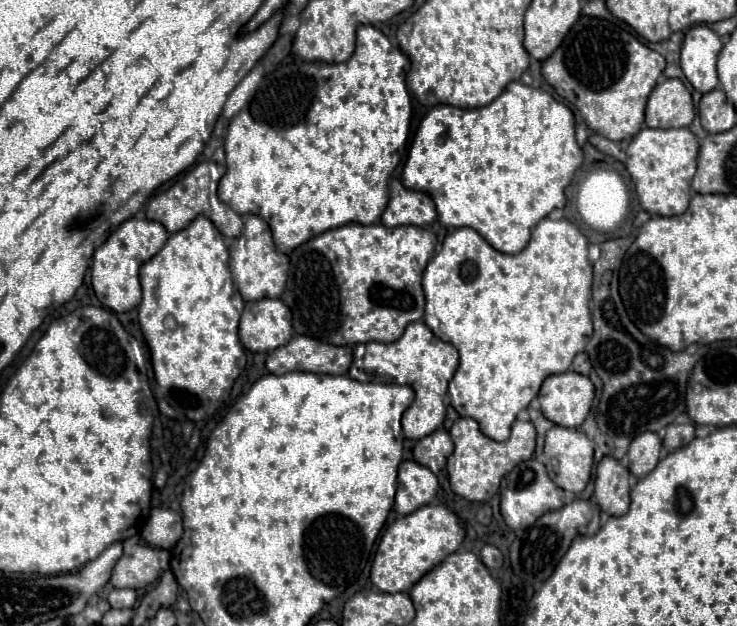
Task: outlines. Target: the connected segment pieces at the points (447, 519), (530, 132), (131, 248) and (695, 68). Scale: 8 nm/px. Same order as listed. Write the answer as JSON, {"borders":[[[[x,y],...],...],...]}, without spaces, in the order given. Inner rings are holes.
{"borders":[[[[421,506],[413,514],[397,518],[385,528],[371,568],[371,582],[389,594],[407,592],[423,574],[437,566],[443,558],[457,552],[465,538],[459,518],[445,506]]],[[[511,82],[497,100],[483,108],[463,110],[447,104],[435,106],[421,122],[411,144],[403,168],[403,184],[433,198],[443,226],[469,226],[495,250],[519,254],[531,238],[531,228],[551,210],[565,206],[565,188],[581,162],[583,152],[575,142],[575,120],[571,108],[557,102],[545,90],[523,82]]],[[[129,218],[125,220],[107,240],[93,252],[91,264],[91,284],[99,298],[99,302],[115,312],[127,312],[139,306],[141,302],[141,284],[139,284],[139,268],[153,254],[161,250],[167,240],[167,230],[159,222]]],[[[693,26],[687,30],[685,40],[683,32],[675,32],[671,36],[673,42],[683,42],[681,46],[681,68],[691,86],[705,94],[717,88],[717,54],[721,50],[719,36],[707,26]]]]}

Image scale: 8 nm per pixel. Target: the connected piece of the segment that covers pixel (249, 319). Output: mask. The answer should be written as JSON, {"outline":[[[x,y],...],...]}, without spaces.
{"outline":[[[279,298],[245,302],[239,322],[239,338],[251,352],[269,352],[293,336],[289,308]]]}

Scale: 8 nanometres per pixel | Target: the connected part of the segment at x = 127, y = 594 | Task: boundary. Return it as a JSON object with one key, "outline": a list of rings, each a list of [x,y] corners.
{"outline":[[[125,588],[125,590],[113,590],[107,600],[109,600],[111,608],[135,608],[135,604],[137,604],[137,592],[129,590],[129,588]]]}

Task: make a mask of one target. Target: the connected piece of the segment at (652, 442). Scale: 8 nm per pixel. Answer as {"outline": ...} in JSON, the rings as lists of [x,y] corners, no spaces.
{"outline":[[[639,434],[629,446],[629,470],[637,478],[649,474],[657,466],[663,450],[663,440],[659,434]]]}

